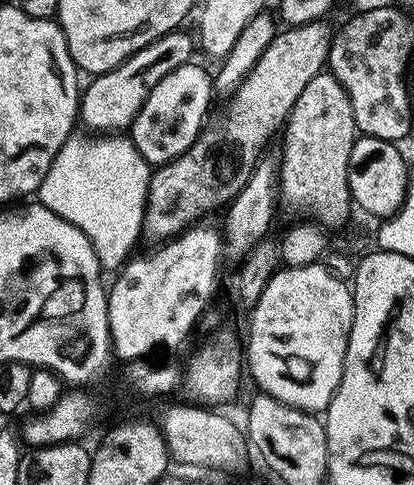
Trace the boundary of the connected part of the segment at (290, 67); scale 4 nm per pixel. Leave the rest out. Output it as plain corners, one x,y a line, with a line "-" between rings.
315,20
314,22
303,24
297,28
285,27
283,30
277,31
276,35
272,37
272,41
266,46
266,50
258,58
256,65
254,65
253,68
242,77
239,83
235,85
235,88
237,87
236,93
229,98
228,105
224,108
224,113
222,113
213,124
211,121
211,123
201,131
199,138
190,146
190,150
186,150
181,156
170,161
169,164
159,165
159,167
153,171
152,177
150,178
150,186
148,187
148,201
144,207
144,226
142,232
145,237
149,236
150,239
156,240
152,242
164,242
171,237
178,236
181,232
193,227
193,225
199,221
196,220
199,216
204,216
207,212
214,211
215,208
221,207
220,209
223,209
225,205
232,201
233,198
242,191
250,178
250,174
256,169
257,162
265,155
266,149
264,149
264,147
267,146
268,139
270,139
275,132
277,135
277,132
284,126
289,114
292,112
294,102
298,102
298,94
302,94
302,90
306,90
306,82
310,82
310,78
319,76
322,69
327,65
328,52
332,49
334,36
331,31
328,33
326,25
327,23
325,23
324,20

